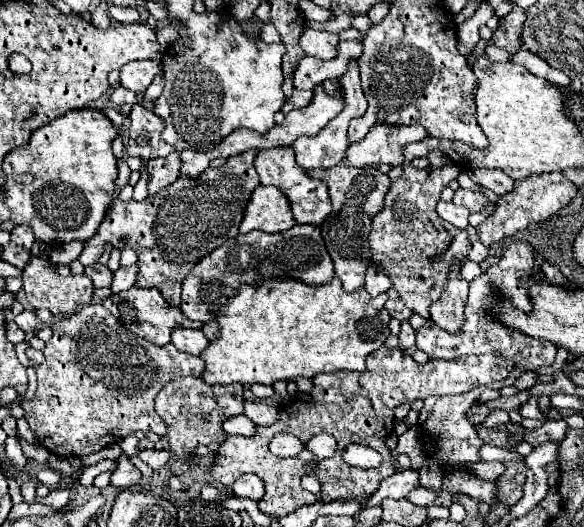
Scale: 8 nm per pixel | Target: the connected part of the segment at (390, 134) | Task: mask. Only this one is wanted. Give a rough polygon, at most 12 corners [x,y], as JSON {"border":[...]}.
{"border":[[379,121],[343,163],[403,165],[403,145],[427,137],[419,125]]}

